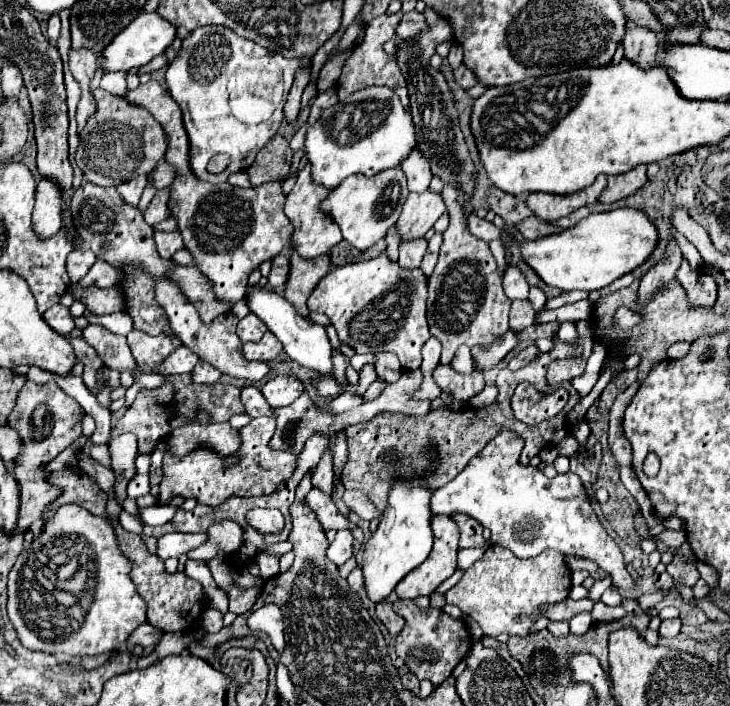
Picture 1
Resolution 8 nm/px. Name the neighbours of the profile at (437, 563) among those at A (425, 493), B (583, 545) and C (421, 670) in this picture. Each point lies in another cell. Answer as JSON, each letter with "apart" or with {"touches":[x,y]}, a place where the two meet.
{"A":{"touches":[424,559]},"B":{"touches":[442,514]},"C":{"touches":[405,598]}}

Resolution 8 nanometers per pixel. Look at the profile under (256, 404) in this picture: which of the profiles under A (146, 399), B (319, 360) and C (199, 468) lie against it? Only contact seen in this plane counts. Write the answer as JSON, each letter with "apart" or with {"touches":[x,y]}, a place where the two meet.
{"A":{"touches":[241,401]},"B":"apart","C":{"touches":[263,416]}}

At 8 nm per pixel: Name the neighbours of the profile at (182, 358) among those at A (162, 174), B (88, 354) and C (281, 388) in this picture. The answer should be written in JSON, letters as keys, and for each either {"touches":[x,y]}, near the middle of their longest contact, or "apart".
{"A":"apart","B":"apart","C":"apart"}

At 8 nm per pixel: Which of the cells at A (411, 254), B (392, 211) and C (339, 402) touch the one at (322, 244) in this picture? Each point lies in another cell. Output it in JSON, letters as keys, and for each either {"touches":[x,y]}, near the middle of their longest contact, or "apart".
{"A":"apart","B":{"touches":[330,215]},"C":"apart"}

